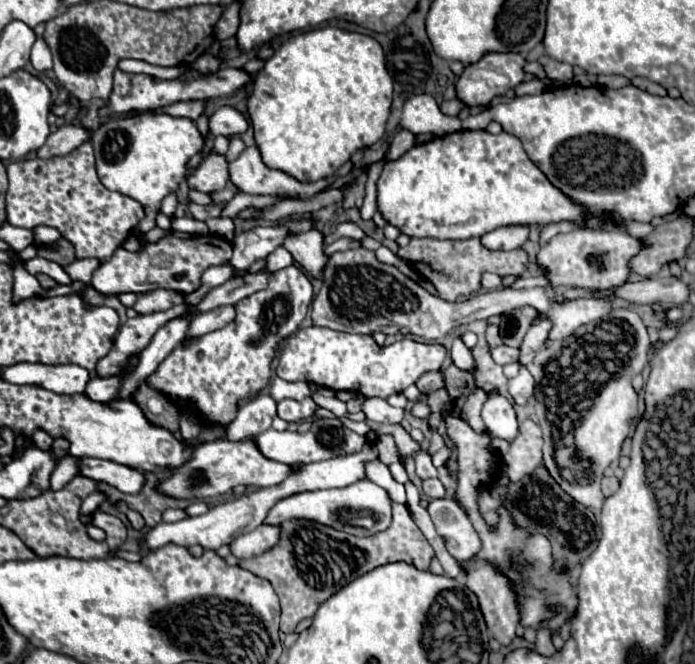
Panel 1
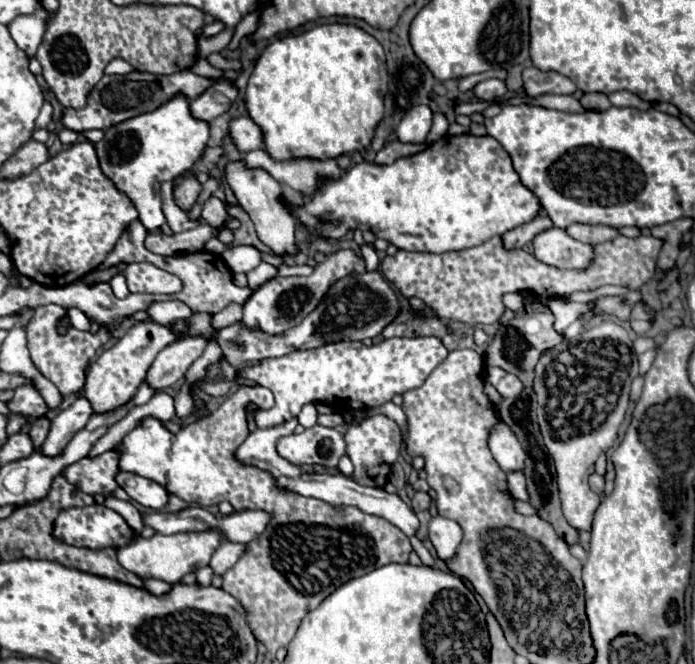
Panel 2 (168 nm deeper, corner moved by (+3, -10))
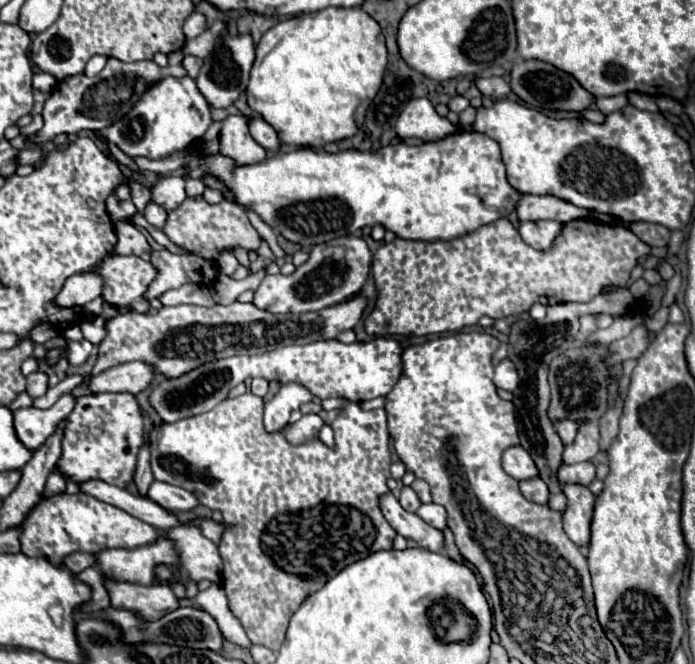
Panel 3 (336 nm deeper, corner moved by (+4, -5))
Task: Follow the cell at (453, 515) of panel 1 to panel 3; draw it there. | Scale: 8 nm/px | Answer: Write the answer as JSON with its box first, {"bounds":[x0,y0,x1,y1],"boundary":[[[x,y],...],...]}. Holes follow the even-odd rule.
{"bounds":[416,503,448,531],"boundary":[[[428,503],[428,505],[422,505],[418,511],[416,511],[418,517],[422,517],[428,525],[444,531],[448,521],[446,521],[446,509],[442,505],[436,505],[436,503]]]}

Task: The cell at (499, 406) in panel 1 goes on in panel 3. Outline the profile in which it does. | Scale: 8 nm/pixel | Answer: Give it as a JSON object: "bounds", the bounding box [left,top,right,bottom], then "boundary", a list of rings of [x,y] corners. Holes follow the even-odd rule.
{"bounds":[502,445,538,481],"boundary":[[[518,445],[508,447],[502,453],[502,469],[518,481],[538,475],[538,469],[534,467],[532,457],[528,455],[528,451],[524,447],[518,447]]]}

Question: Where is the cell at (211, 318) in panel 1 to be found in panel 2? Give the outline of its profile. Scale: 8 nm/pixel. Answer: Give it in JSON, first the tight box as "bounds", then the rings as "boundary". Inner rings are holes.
{"bounds":[147,336,207,392],"boundary":[[[187,336],[183,340],[171,342],[147,370],[147,384],[155,388],[155,392],[173,386],[179,378],[185,376],[187,368],[203,354],[207,340],[201,336]]]}

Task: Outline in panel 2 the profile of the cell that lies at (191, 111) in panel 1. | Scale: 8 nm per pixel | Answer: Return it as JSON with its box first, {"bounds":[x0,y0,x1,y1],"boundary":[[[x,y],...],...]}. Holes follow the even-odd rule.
{"bounds":[191,80,239,122],"boundary":[[[215,80],[201,96],[191,102],[191,112],[195,118],[211,122],[213,118],[225,114],[235,102],[239,88],[233,80]]]}

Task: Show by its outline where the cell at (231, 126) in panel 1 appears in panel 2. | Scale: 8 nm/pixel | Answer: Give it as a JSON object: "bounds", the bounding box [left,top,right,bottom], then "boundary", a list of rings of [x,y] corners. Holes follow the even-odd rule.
{"bounds":[229,116,265,152],"boundary":[[[249,116],[231,120],[229,132],[231,132],[233,142],[239,148],[239,152],[251,152],[251,150],[259,150],[265,146],[263,130]]]}

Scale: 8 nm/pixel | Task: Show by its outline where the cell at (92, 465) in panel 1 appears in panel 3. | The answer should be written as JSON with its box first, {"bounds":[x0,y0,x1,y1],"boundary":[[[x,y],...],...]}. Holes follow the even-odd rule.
{"bounds":[148,481,198,513],"boundary":[[[154,481],[150,485],[148,497],[172,513],[188,511],[198,505],[198,499],[194,499],[194,495],[190,495],[190,491],[186,491],[182,487],[174,487],[170,483],[162,483],[162,481]]]}

